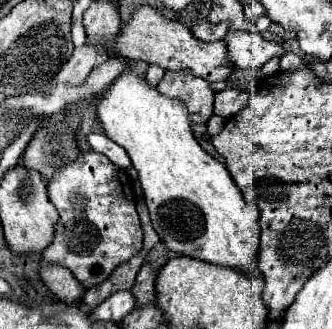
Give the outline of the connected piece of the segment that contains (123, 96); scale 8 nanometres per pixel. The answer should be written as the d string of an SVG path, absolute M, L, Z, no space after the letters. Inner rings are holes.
M127 72L105 90L97 106L97 116L105 128L105 136L109 136L113 142L127 150L135 170L139 172L139 182L145 194L153 228L169 250L197 260L205 260L209 264L229 266L245 274L255 270L259 250L259 210L255 204L249 204L243 198L229 170L197 144L191 132L185 106L179 100L169 100L161 96L157 88L147 84L145 78Z

